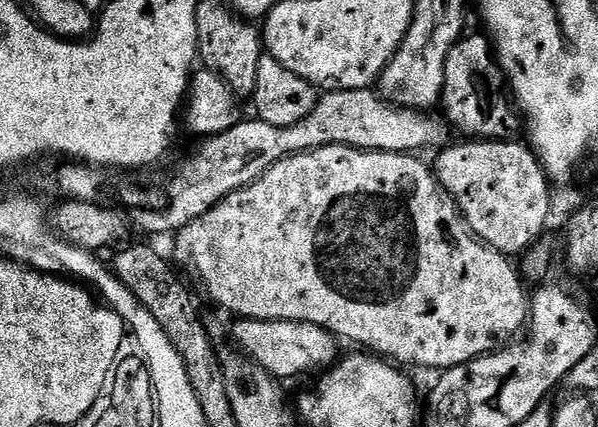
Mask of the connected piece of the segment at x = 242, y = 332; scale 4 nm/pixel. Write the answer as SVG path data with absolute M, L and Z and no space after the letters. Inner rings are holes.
M235 319L234 340L237 351L244 356L249 356L254 363L260 365L265 372L279 382L287 382L301 372L314 372L326 370L339 359L340 351L334 343L334 333L324 330L320 326L312 326L312 322L292 322L291 320L244 320Z

